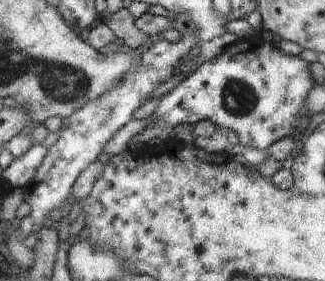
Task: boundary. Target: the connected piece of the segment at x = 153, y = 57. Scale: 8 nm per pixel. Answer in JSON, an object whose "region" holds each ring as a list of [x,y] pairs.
{"region":[[[195,29],[193,35],[186,35],[177,43],[168,42],[161,37],[155,44],[147,44],[141,49],[139,63],[129,68],[122,78],[105,93],[83,104],[76,112],[64,117],[57,141],[50,145],[41,165],[27,184],[28,191],[23,194],[23,202],[30,205],[30,216],[34,219],[36,231],[43,226],[43,219],[54,209],[60,209],[70,197],[71,186],[81,172],[97,160],[103,147],[115,137],[115,133],[133,118],[133,113],[149,99],[151,93],[164,81],[174,76],[179,66],[186,61],[187,53],[200,41],[200,31]]]}

